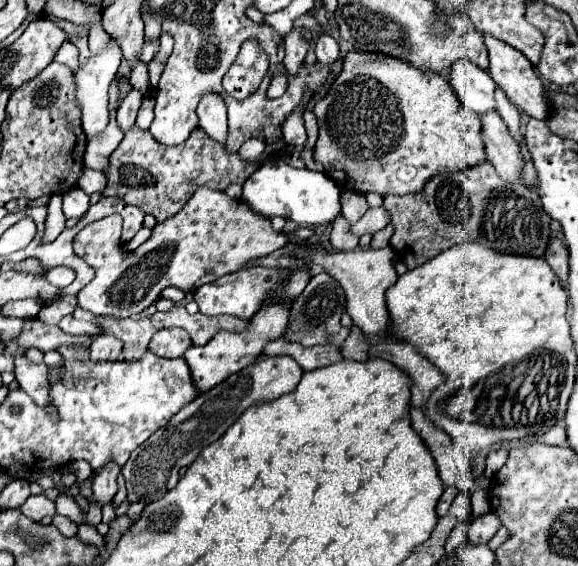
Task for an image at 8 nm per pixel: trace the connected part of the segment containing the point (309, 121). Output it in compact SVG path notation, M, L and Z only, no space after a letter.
M304 110L304 114L302 114L302 118L304 118L304 126L306 126L306 130L308 130L308 140L306 140L306 148L314 148L314 144L316 144L316 138L318 138L318 122L316 122L316 116L314 116L314 112L312 110Z

